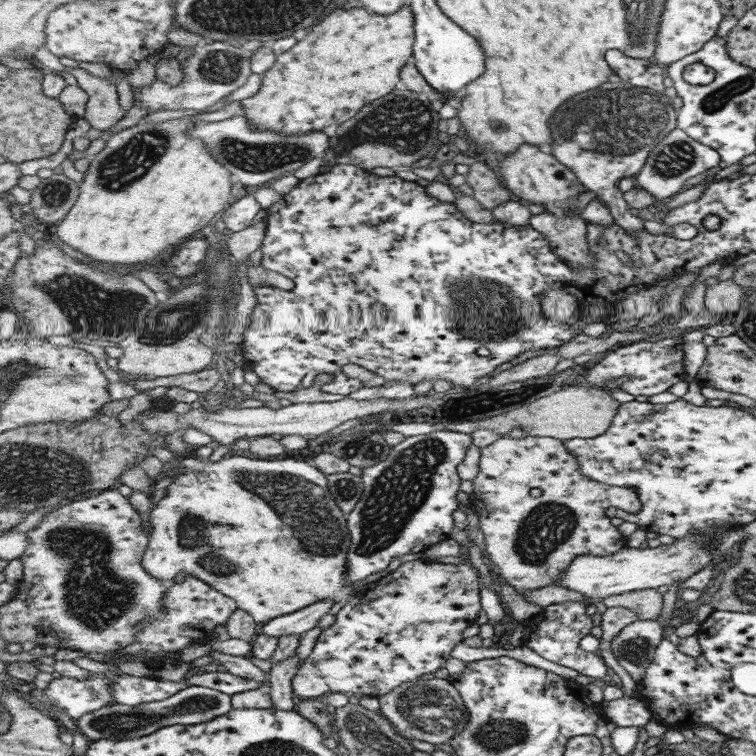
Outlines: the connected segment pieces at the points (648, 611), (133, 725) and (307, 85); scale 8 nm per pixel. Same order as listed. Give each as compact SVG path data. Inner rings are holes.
M656 588L635 590L613 596L606 596L600 600L606 607L620 606L628 608L636 614L636 620L655 620L661 612L661 594Z
M191 685L165 700L148 702L137 706L123 703L107 705L105 708L97 709L95 712L82 716L76 720L76 724L89 741L101 739L129 740L130 738L141 738L142 736L153 734L167 726L209 722L218 716L231 712L233 709L231 695L205 686Z
M412 5L404 6L390 15L375 14L363 7L335 10L319 26L315 26L305 40L279 56L273 68L261 76L262 86L257 94L241 101L241 114L247 116L258 129L284 135L307 134L321 131L333 122L345 122L363 106L391 94L397 88L403 66L407 66L415 57L415 42L416 14Z

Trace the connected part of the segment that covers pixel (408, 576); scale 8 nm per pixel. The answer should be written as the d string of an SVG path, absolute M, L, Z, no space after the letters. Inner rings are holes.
M418 558L403 563L387 576L380 578L363 588L360 592L357 592L347 604L334 613L335 622L320 633L310 655L304 660L304 663L299 666L292 684L294 694L304 699L319 698L319 696L323 696L323 694L327 694L327 692L341 692L345 695L363 694L380 698L396 690L396 688L400 687L403 683L409 683L419 678L426 678L432 675L435 670L439 670L439 668L443 668L443 666L447 664L447 660L452 657L454 648L464 640L463 632L480 619L480 612L483 610L481 589L479 570L477 570L473 564L469 564L468 560L466 563L443 564Z

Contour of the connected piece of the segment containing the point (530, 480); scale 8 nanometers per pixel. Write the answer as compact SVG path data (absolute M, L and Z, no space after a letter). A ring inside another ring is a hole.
M509 436L499 438L482 449L480 471L471 482L474 486L471 505L479 516L479 527L484 534L492 566L498 567L505 582L520 592L553 586L578 556L616 554L626 545L625 538L615 530L615 526L609 524L605 508L613 506L629 514L635 514L641 508L640 499L632 488L601 484L585 476L577 457L569 452L565 442L550 437L529 436L521 440ZM533 488L541 490L539 497L531 496Z

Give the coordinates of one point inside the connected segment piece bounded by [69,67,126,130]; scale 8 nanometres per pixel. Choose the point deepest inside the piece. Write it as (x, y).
(103, 110)

